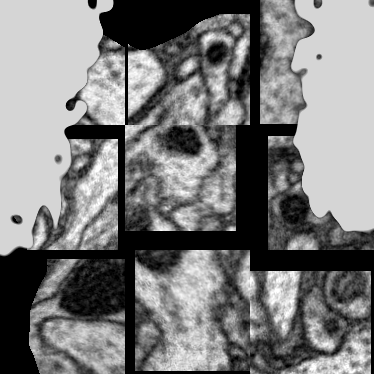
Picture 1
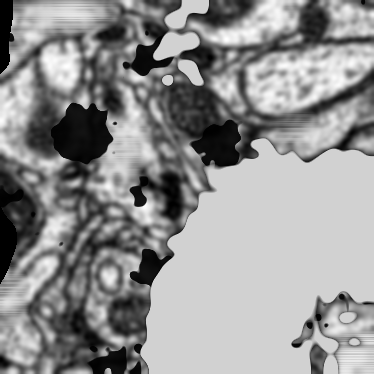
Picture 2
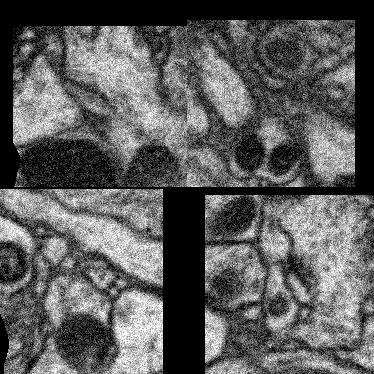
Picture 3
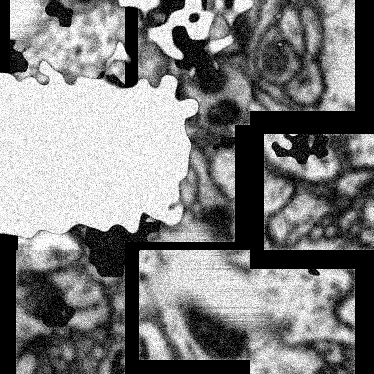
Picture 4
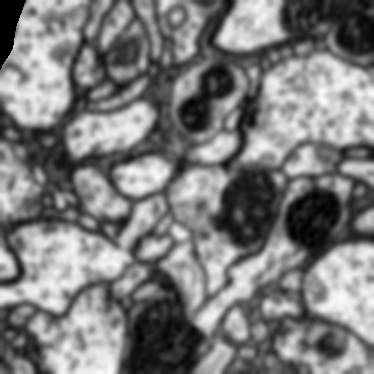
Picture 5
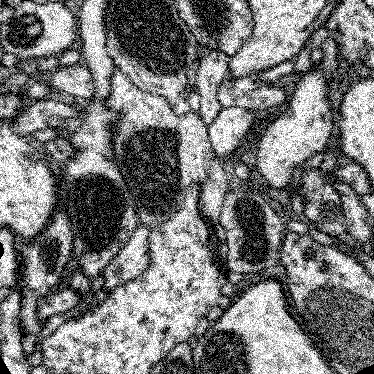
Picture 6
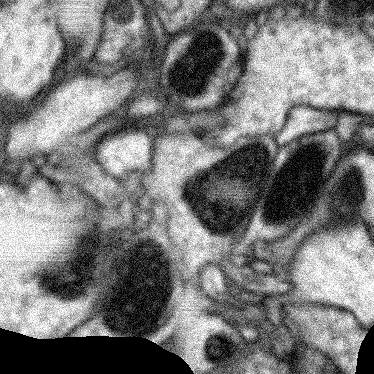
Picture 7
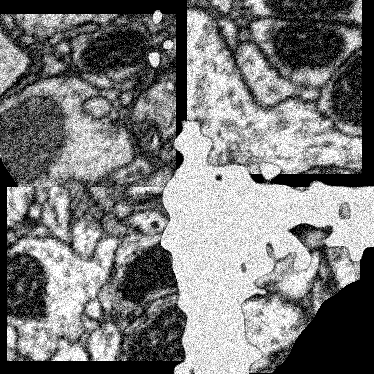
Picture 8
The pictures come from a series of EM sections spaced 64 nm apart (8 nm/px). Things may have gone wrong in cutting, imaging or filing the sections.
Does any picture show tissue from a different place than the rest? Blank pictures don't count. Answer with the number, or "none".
2

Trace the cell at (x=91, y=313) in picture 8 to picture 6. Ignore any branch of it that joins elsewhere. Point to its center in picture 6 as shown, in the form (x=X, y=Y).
(x=183, y=107)

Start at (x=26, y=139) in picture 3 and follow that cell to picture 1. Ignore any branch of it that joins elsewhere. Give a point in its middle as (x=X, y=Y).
(x=106, y=348)

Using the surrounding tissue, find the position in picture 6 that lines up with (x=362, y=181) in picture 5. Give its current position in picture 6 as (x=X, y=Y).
(x=79, y=279)

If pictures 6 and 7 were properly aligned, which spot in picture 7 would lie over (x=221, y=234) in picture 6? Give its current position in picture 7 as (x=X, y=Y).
(x=228, y=91)

